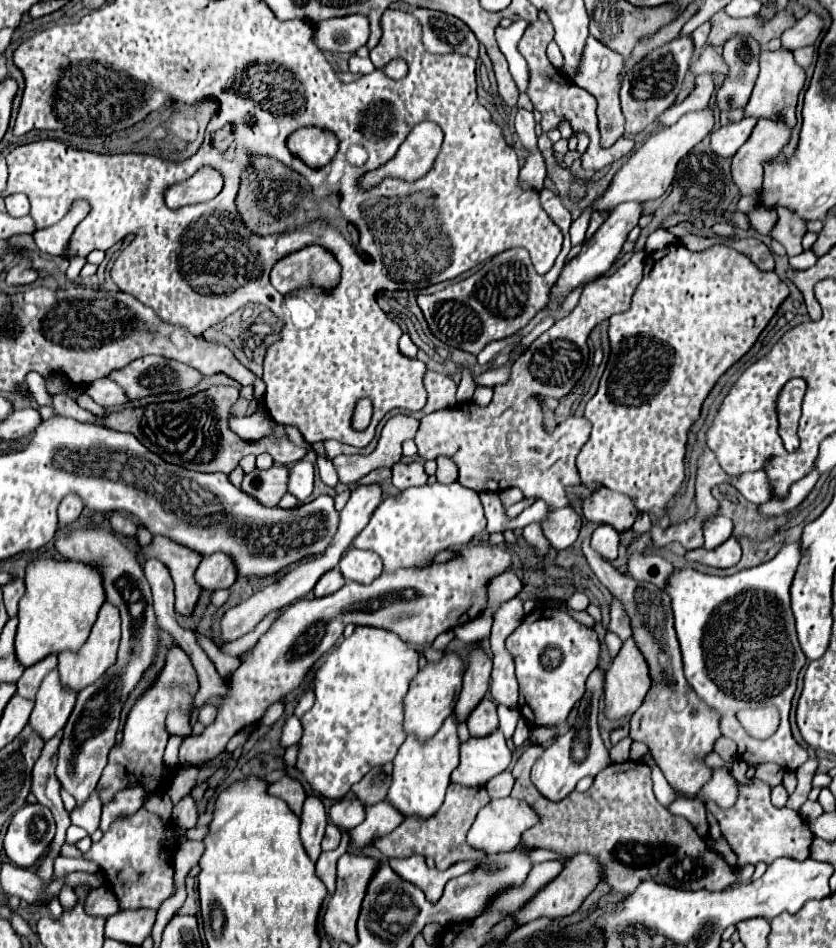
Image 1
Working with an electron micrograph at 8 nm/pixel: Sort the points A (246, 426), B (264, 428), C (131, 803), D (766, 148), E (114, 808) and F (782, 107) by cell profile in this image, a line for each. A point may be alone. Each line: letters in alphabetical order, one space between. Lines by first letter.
A B
C E
D
F

